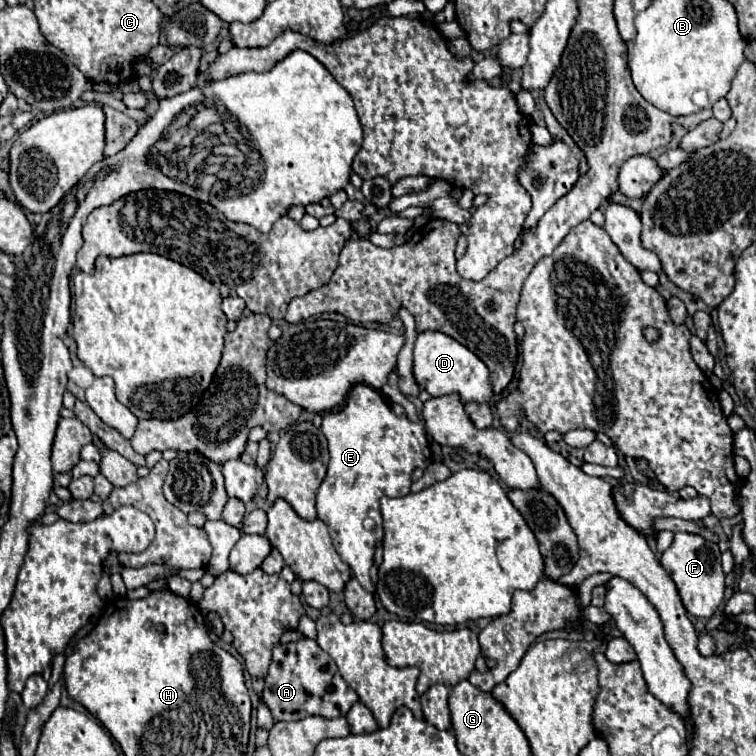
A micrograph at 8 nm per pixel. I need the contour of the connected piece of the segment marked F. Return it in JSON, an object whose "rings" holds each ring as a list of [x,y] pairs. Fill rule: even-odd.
{"rings":[[[674,533],[674,541],[668,551],[662,553],[660,565],[676,583],[680,599],[690,615],[710,617],[724,599],[724,573],[720,565],[720,549],[714,541],[696,533]]]}

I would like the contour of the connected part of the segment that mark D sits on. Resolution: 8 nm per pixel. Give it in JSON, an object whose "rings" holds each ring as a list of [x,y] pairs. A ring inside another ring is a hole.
{"rings":[[[440,331],[418,333],[414,343],[414,379],[418,387],[428,391],[432,397],[458,393],[464,403],[486,403],[492,397],[492,385],[486,365],[470,349]]]}

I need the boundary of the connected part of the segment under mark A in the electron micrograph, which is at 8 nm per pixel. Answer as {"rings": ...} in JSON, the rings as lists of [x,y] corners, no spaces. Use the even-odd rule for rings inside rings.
{"rings":[[[308,637],[294,643],[276,645],[276,649],[272,651],[270,671],[264,681],[266,687],[262,699],[272,711],[274,721],[298,721],[310,715],[334,719],[346,715],[358,701],[356,691],[342,679],[332,657],[328,657],[328,653],[322,651],[314,639]]]}

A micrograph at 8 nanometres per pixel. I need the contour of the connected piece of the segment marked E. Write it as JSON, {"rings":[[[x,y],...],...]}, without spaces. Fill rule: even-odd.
{"rings":[[[356,385],[342,411],[338,413],[326,413],[322,421],[322,433],[328,439],[328,449],[330,449],[330,463],[328,463],[328,473],[326,479],[322,481],[316,497],[316,509],[318,517],[328,525],[332,543],[342,557],[344,563],[350,565],[354,571],[356,579],[360,581],[362,589],[374,591],[374,585],[370,581],[370,567],[374,559],[376,545],[382,543],[384,539],[384,527],[382,527],[382,513],[380,513],[380,497],[404,497],[410,493],[412,485],[412,471],[414,469],[426,469],[432,463],[432,451],[430,451],[430,441],[426,437],[426,425],[424,421],[410,421],[406,415],[396,415],[390,405],[384,401],[384,397],[368,387],[368,385]],[[372,517],[376,521],[374,531],[366,531],[362,527],[362,519]]]}

